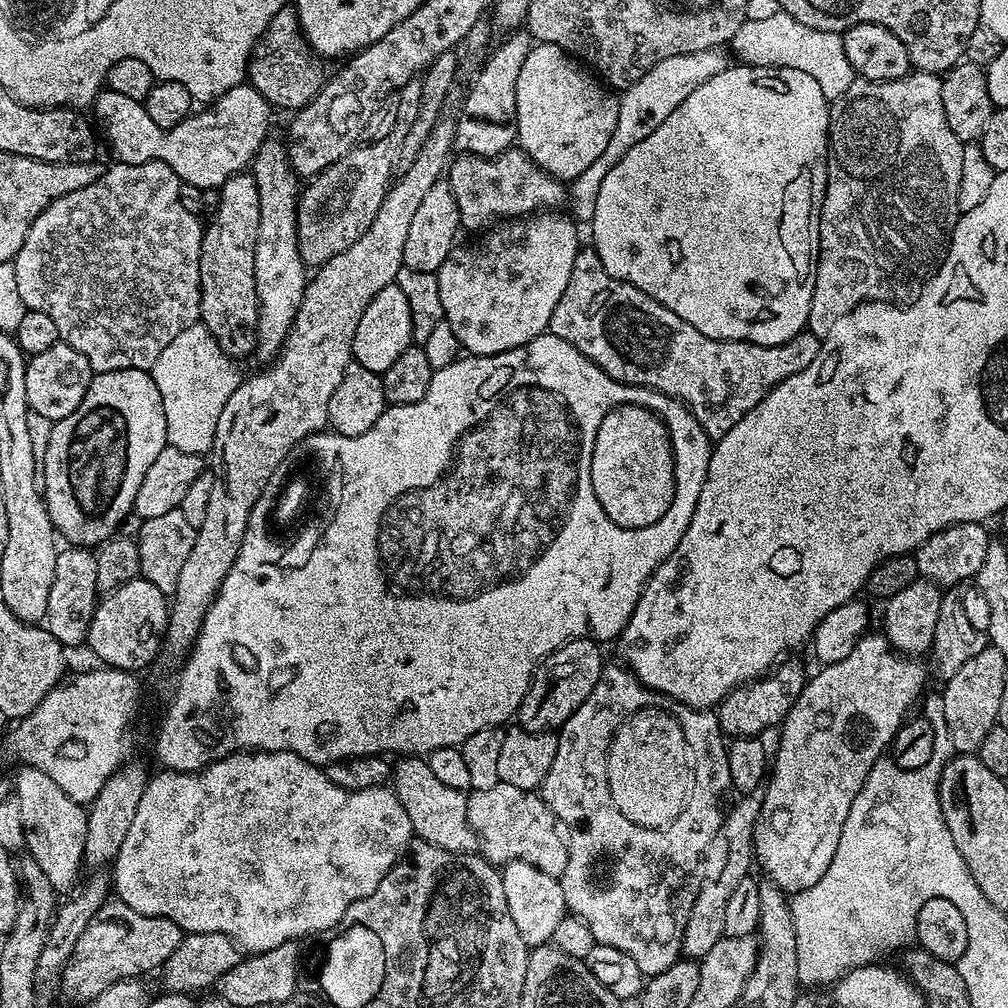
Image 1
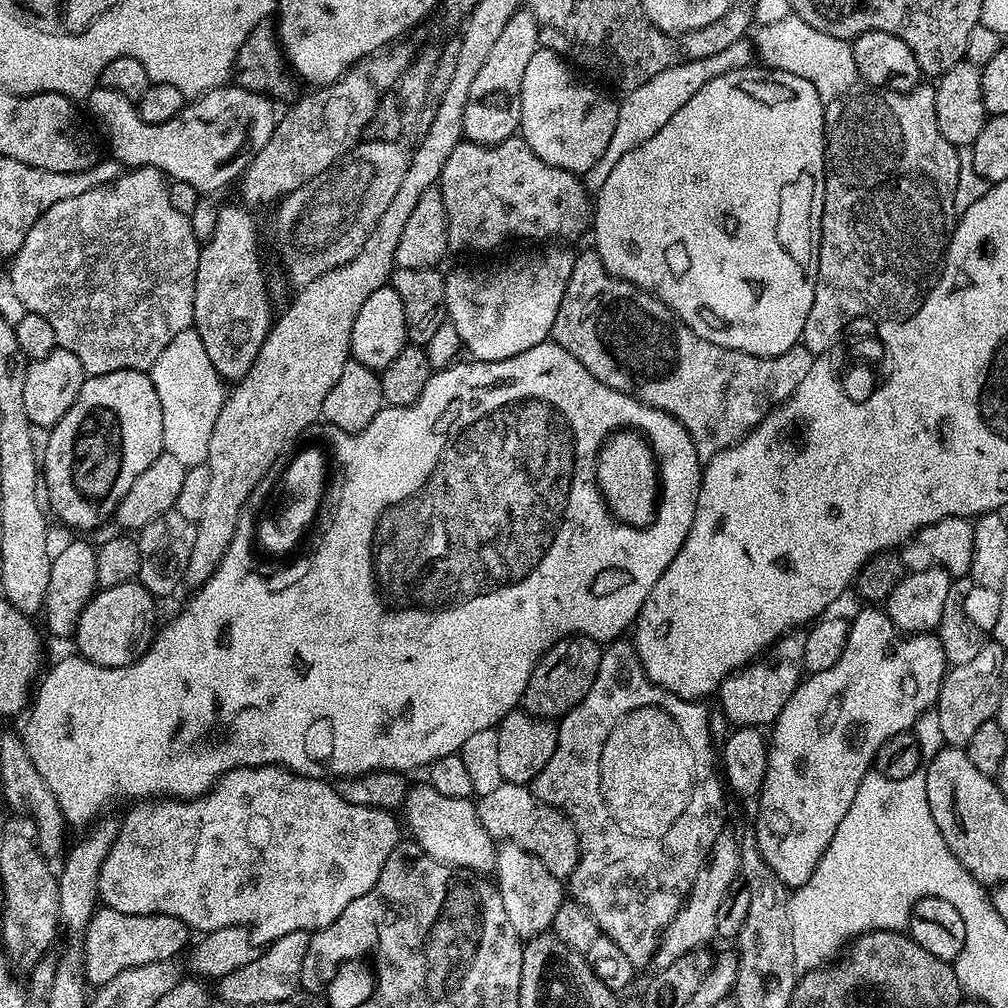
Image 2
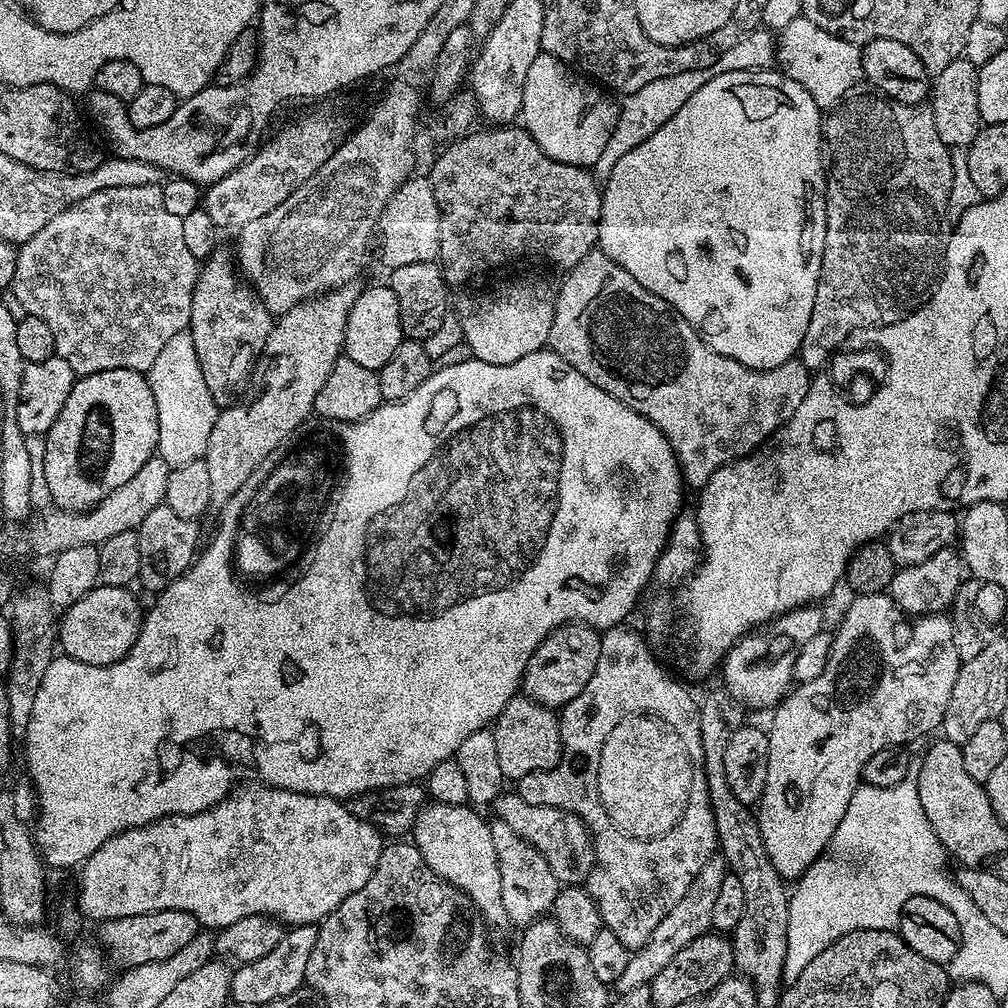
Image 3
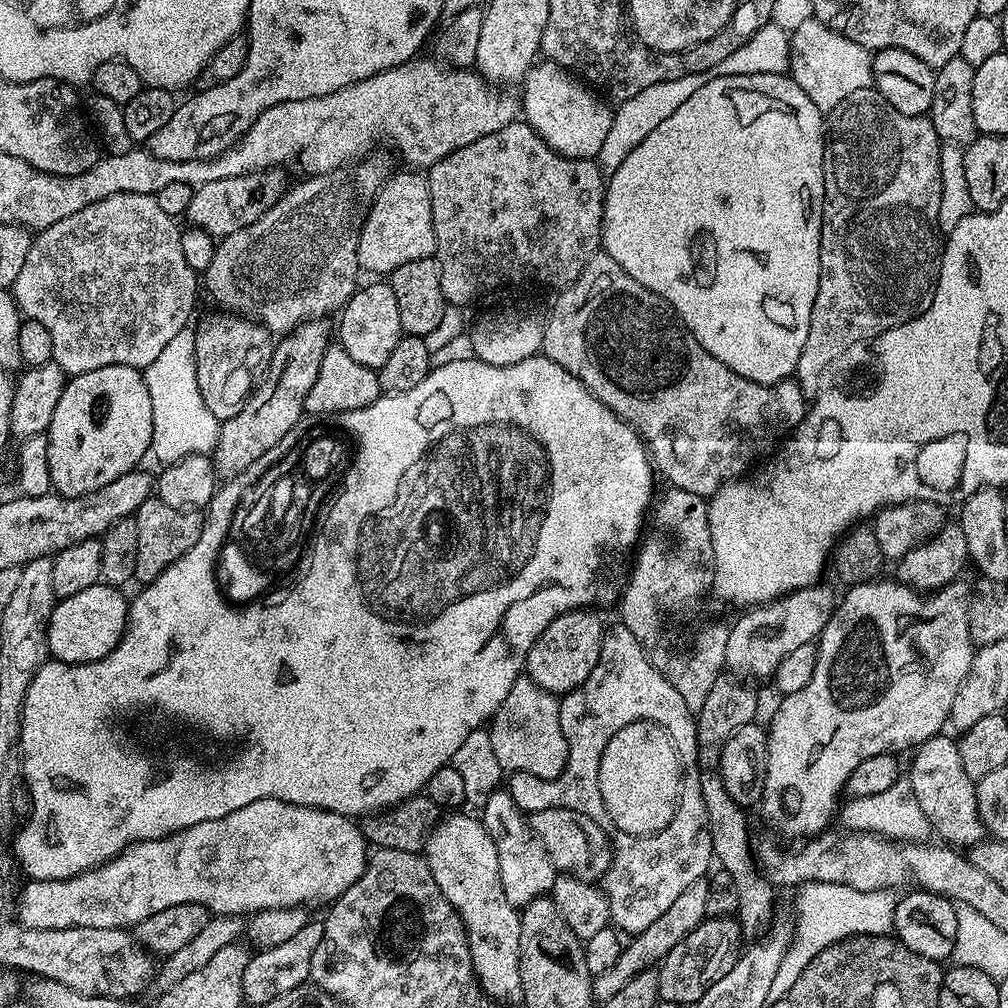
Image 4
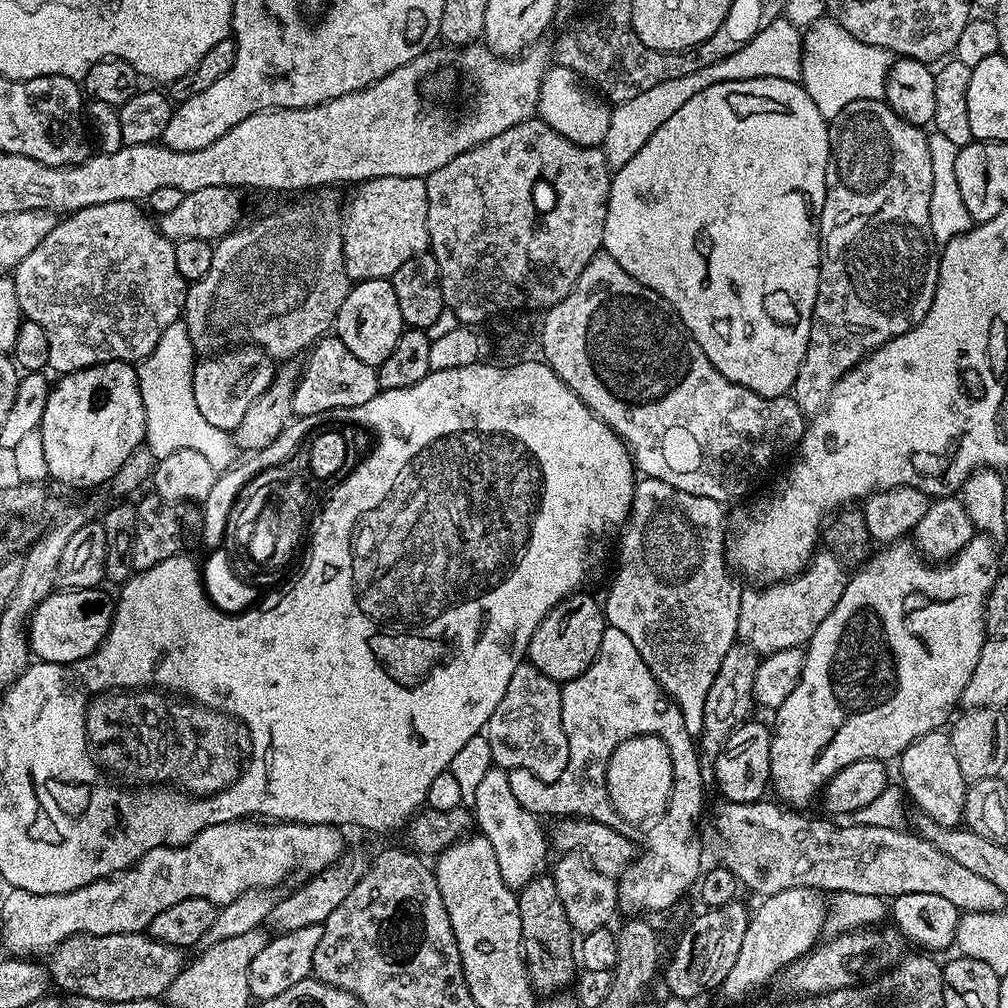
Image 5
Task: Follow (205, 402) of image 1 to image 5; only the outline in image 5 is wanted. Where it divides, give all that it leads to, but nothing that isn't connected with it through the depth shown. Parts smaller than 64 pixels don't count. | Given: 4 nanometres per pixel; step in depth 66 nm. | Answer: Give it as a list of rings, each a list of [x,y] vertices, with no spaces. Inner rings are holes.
[[[178,319],[166,326],[154,350],[150,350],[150,354],[137,363],[136,377],[146,414],[144,444],[156,460],[174,454],[174,450],[198,450],[198,454],[204,455],[219,474],[237,463],[238,449],[233,433],[210,426],[194,403],[192,375],[197,359],[198,354],[190,342],[186,324],[183,319]]]

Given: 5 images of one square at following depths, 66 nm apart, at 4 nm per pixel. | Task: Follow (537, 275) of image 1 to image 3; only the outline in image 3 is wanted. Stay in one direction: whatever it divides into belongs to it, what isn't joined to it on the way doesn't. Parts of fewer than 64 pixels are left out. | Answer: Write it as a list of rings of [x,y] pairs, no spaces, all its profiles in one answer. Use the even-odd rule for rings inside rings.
[[[516,284],[509,292],[500,288],[497,292],[484,292],[481,296],[464,296],[460,305],[455,305],[454,312],[460,317],[463,343],[468,344],[475,359],[491,364],[509,364],[518,362],[518,358],[526,358],[526,354],[539,352],[547,345],[553,307],[553,297],[547,296],[542,289],[532,284]]]

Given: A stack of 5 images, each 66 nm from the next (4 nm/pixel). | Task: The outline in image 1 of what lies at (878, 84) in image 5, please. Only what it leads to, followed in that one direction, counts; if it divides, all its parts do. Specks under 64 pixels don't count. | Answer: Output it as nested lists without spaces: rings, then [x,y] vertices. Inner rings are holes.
[[[782,11],[771,18],[745,19],[738,34],[734,34],[730,52],[739,63],[749,64],[751,68],[803,70],[818,82],[818,86],[822,86],[822,94],[829,102],[850,90],[852,81],[857,79],[856,71],[850,66],[850,58],[846,58],[841,33],[814,30],[814,26],[805,26],[798,22],[798,18]]]

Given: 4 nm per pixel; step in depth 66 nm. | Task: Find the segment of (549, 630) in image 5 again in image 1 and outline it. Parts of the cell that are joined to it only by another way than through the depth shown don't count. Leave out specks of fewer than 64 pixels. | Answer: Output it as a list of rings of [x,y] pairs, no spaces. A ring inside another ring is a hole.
[[[571,640],[554,650],[532,674],[532,681],[520,703],[519,727],[527,732],[556,732],[590,698],[590,690],[598,682],[598,674],[604,668],[605,657],[600,657],[601,645],[595,640]]]

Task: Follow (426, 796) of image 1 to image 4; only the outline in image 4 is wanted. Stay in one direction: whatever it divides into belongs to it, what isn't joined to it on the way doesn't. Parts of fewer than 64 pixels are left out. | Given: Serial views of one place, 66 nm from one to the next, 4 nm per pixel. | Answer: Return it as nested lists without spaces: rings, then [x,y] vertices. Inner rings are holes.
[[[456,810],[437,820],[436,825],[432,827],[432,831],[428,834],[428,839],[424,841],[422,855],[424,861],[430,866],[430,874],[434,874],[434,882],[438,882],[438,890],[442,890],[442,894],[450,902],[450,906],[454,906],[454,910],[460,916],[460,921],[464,923],[464,929],[468,935],[468,949],[472,959],[472,969],[476,979],[480,982],[480,987],[483,988],[484,993],[497,1002],[505,1000],[506,1003],[512,1004],[516,1000],[517,1003],[523,1001],[524,998],[522,994],[522,978],[520,977],[520,912],[506,898],[506,894],[502,894],[502,878],[498,874],[498,850],[494,850],[494,842],[490,838],[490,834],[486,834],[483,823],[477,817],[475,820],[472,816],[463,816],[464,814],[463,811]]]

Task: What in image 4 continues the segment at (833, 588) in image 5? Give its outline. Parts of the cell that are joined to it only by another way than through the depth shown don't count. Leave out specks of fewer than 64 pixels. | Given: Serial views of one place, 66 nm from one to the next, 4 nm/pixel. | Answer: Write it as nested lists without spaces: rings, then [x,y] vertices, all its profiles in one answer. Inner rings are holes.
[[[824,583],[811,584],[766,604],[757,604],[741,611],[744,613],[736,621],[731,621],[726,638],[724,663],[727,671],[740,678],[772,678],[775,677],[782,658],[798,650],[798,646],[813,643],[826,626],[826,622],[830,622],[838,603],[837,593],[832,593],[831,586]]]

